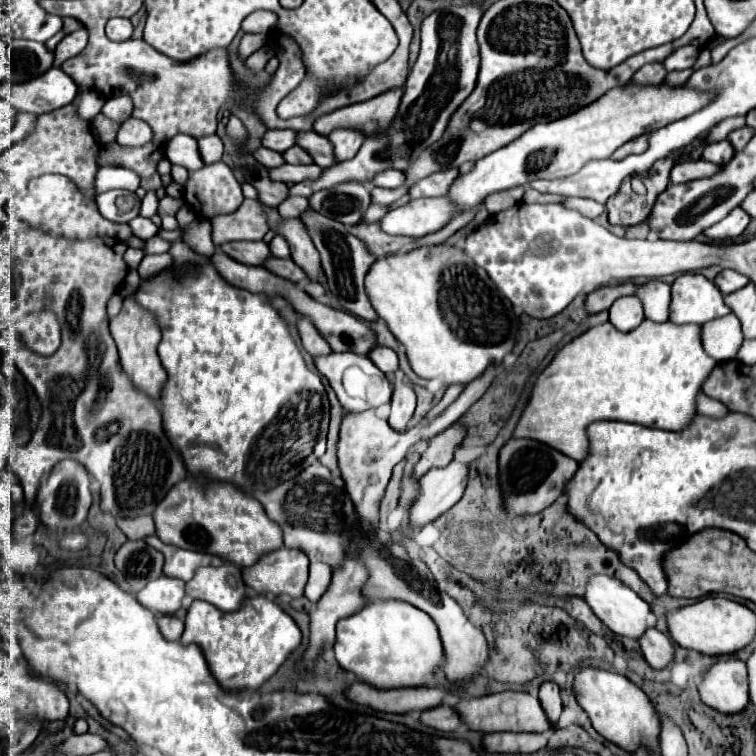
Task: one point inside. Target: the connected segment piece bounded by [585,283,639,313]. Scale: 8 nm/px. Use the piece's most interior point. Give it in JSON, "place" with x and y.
{"place":[603,298]}

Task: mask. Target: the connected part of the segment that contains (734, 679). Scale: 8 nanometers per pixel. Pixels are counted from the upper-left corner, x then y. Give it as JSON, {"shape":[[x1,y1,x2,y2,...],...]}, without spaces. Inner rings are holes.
{"shape":[[739,659,715,663,699,685,701,701,721,713,733,715,749,705,747,667]]}

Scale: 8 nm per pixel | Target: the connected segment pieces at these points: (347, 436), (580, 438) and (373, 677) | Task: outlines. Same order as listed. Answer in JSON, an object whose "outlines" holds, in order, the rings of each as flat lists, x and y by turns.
{"outlines":[[[489,367,489,371,485,371,485,375,481,375,481,379,473,379,473,383,469,383,465,387,465,391,459,395,459,399,455,403,451,403,439,417,429,421,429,427,421,421,417,427,411,427,405,433,397,433,389,427,389,423,385,419,375,415,375,409,361,411,361,413,349,413,349,411,343,413,339,441,337,441,339,471,341,471,341,477,345,479,345,491,349,491,349,497,353,499,353,507,355,507,357,515,361,515,361,519,365,519,365,523,369,523,369,531,377,529,379,503,385,495,385,487,389,483,393,465,405,457,405,453,411,445,415,445,421,439,431,439,437,433,445,431,451,423,455,423,487,391,487,387,491,385,491,381,499,369,501,367]],[[645,319,639,327,627,333,617,331,609,321,595,325,561,347,551,363,537,377,531,389,531,397,513,431,513,437,537,439,539,443,545,443,569,455,571,459,583,461,589,451,585,427,593,421,615,419,667,431,679,431,687,427,697,413,695,395,701,391,701,383,707,379,715,365,717,361,703,351,699,325,675,325,671,321,655,323,651,319]],[[371,601,359,613,345,617,337,623,337,641,335,641,335,659,345,671,357,675,357,679,369,683,371,687,393,689,393,687,423,687,427,677,441,669,443,647,433,619,421,609,403,603,403,601]]]}

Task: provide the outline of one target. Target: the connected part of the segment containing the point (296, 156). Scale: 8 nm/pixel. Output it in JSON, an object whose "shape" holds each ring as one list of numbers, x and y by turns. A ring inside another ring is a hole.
{"shape":[[291,147,289,151,283,151,283,159,285,159,285,163,293,163,293,165,309,165,309,163,313,163,313,159,301,147]]}

